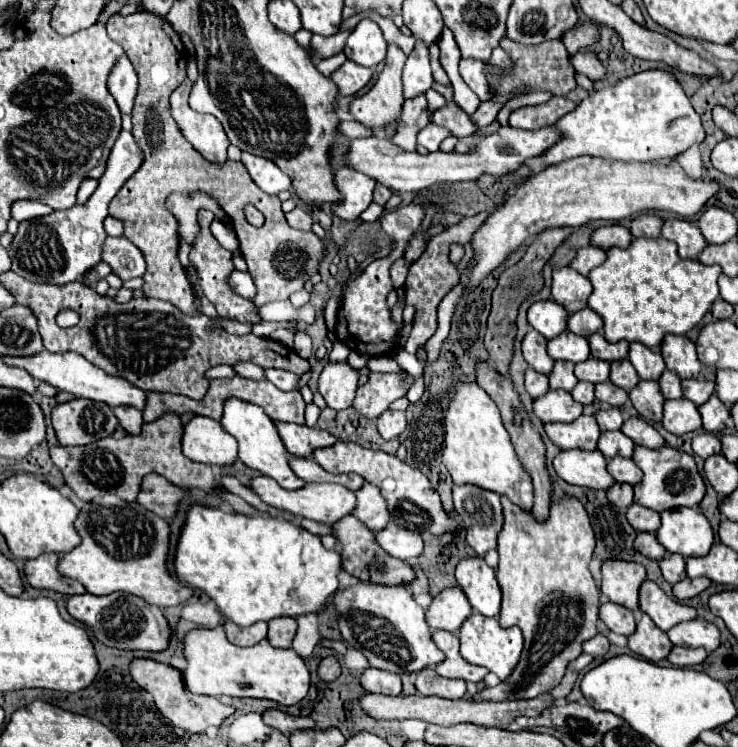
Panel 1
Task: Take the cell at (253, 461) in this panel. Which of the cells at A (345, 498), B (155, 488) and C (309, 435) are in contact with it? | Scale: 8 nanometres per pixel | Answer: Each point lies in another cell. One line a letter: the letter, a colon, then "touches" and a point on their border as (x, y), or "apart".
A: touches (280, 484)
B: apart
C: touches (279, 437)

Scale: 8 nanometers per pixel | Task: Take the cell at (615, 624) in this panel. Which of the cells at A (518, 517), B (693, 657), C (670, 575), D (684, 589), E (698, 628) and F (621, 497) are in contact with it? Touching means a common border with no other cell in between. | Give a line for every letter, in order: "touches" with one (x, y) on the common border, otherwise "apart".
A: touches (598, 611)
B: apart
C: apart
D: apart
E: apart
F: apart

